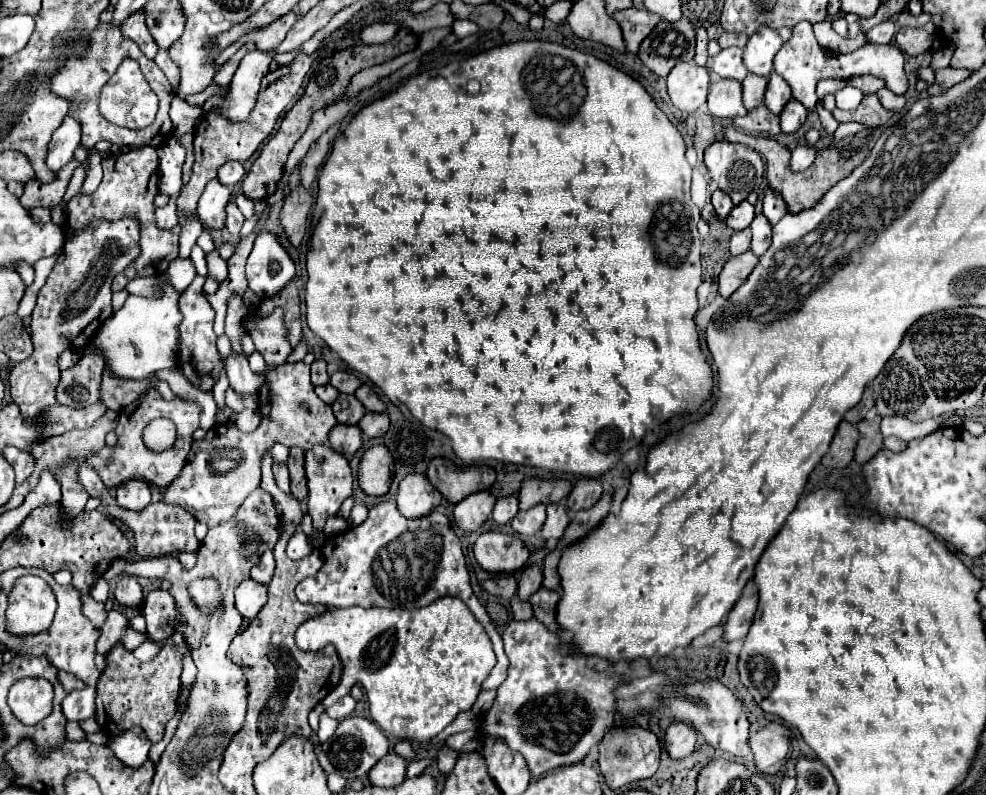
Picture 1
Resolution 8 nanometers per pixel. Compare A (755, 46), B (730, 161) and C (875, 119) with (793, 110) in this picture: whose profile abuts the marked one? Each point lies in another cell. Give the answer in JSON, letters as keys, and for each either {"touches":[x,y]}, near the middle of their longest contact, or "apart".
{"A":"apart","B":"apart","C":"apart"}

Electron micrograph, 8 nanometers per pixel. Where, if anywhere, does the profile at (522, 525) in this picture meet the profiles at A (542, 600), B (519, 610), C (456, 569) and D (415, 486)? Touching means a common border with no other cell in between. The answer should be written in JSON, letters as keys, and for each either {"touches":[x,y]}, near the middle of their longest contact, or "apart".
{"A":"apart","B":"apart","C":"apart","D":"apart"}

